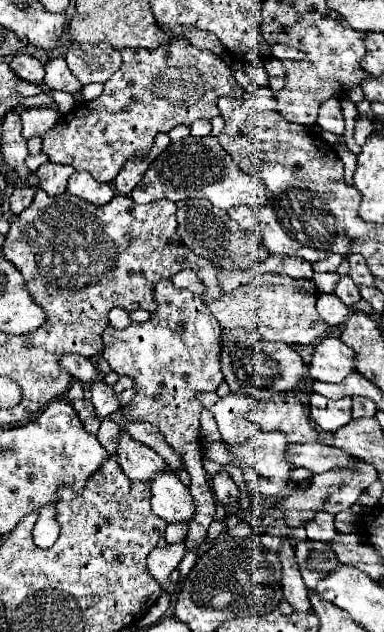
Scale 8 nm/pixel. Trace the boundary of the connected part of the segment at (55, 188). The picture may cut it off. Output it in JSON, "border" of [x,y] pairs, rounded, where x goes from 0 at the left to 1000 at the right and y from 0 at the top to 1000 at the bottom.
{"border":[[[122,256],[112,259],[91,275],[107,285],[107,297],[128,307],[128,310],[154,310],[174,301],[174,285],[180,278],[195,272],[195,266],[185,263],[164,263],[164,259],[138,259]]]}

